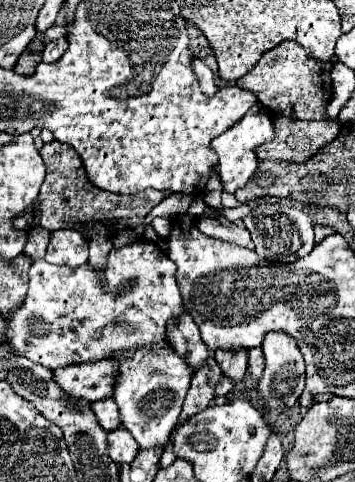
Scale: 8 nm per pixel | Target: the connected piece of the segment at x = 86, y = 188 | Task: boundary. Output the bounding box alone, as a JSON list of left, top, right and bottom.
[39,141,165,243]

